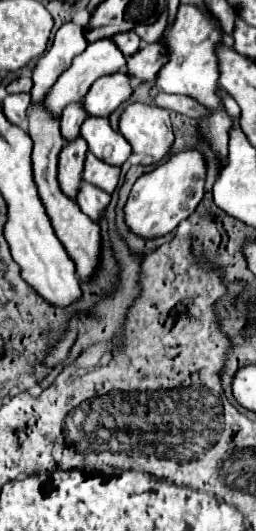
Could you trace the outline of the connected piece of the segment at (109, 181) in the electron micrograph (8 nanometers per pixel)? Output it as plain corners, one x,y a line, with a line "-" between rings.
86,153
86,163
82,171
82,179
88,183
94,183
96,187
104,187
104,191
112,193
118,185
120,177
120,167
112,167
108,163
102,163
94,153

